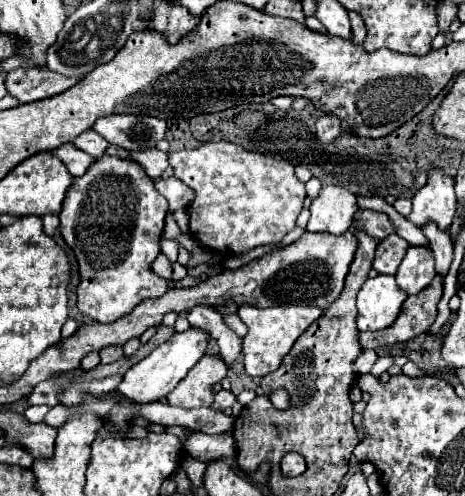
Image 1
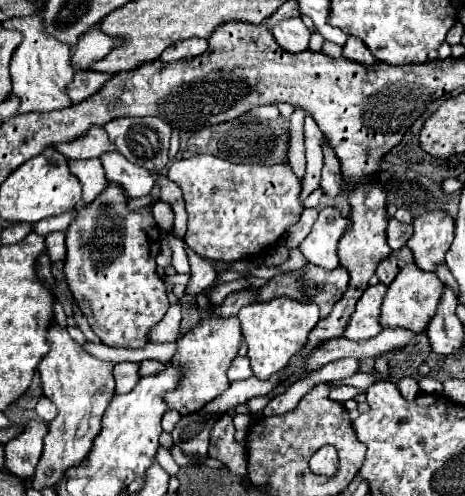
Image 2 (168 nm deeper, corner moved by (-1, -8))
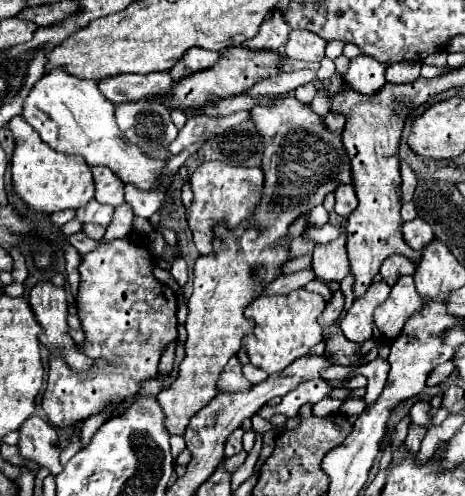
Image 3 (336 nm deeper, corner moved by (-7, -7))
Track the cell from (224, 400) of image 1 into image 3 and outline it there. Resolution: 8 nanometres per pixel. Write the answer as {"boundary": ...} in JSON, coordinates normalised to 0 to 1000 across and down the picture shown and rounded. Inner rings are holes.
{"boundary":[[[508,865],[508,869],[490,881],[486,905],[482,905],[482,921],[499,921],[499,917],[508,917],[508,913],[520,909],[520,877],[525,877],[525,869],[520,869],[520,865]]]}

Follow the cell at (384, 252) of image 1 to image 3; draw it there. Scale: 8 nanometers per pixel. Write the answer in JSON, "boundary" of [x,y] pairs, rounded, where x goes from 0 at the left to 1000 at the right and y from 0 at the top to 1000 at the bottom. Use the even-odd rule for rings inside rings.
{"boundary":[[[843,514],[843,518],[834,518],[834,522],[822,530],[822,538],[817,538],[817,554],[826,558],[826,567],[830,567],[839,579],[856,567],[856,558],[865,558],[865,554],[890,554],[890,546],[895,546],[895,534],[890,534],[882,522],[865,518],[865,514]]]}

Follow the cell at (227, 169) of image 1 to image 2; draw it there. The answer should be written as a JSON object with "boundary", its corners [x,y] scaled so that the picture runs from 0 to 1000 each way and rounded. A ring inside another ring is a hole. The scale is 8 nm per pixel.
{"boundary":[[[430,310],[404,323],[374,323],[361,335],[361,359],[378,367],[391,383],[400,427],[404,427],[404,468],[396,488],[434,520],[503,528],[520,520],[542,520],[576,500],[589,500],[606,476],[645,444],[654,423],[645,407],[649,371],[624,343],[624,335],[559,335],[559,331],[499,331],[490,323]]]}

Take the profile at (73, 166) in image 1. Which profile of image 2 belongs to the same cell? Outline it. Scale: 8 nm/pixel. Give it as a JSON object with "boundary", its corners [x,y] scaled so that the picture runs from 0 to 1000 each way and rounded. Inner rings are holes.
{"boundary":[[[189,319],[189,323],[146,323],[151,347],[172,363],[176,371],[176,407],[172,411],[194,411],[219,379],[228,379],[228,355],[224,339],[211,319]]]}

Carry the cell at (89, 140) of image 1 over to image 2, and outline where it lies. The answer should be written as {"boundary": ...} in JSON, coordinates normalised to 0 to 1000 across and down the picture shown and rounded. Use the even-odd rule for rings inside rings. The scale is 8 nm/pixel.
{"boundary":[[[249,302],[224,306],[215,315],[215,327],[228,343],[228,359],[237,367],[258,371],[262,383],[271,387],[271,395],[280,395],[280,399],[301,399],[301,395],[323,391],[327,375],[335,371],[314,339],[301,339],[301,335],[284,331],[280,323],[271,323]]]}

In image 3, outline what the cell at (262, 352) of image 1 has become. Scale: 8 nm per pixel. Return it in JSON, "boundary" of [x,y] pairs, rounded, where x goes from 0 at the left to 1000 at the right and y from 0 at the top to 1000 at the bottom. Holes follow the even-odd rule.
{"boundary":[[[641,583],[619,595],[563,595],[542,607],[525,635],[546,643],[546,663],[520,683],[520,696],[538,720],[538,732],[576,748],[576,756],[611,748],[628,728],[658,716],[667,700],[692,688],[692,659],[684,635],[697,627],[697,599],[662,583]]]}

